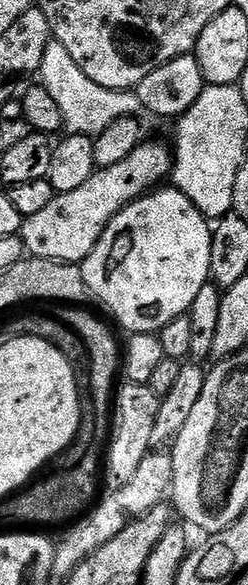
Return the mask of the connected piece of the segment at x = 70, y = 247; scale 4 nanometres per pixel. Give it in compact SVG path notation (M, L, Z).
M140 142L139 147L117 165L96 169L89 181L84 181L79 188L55 194L46 209L33 213L31 219L24 219L21 238L27 255L32 259L82 264L89 253L93 253L97 241L101 241L101 233L105 233L109 221L133 200L156 190L170 176L171 168L168 144L166 147L163 143Z

